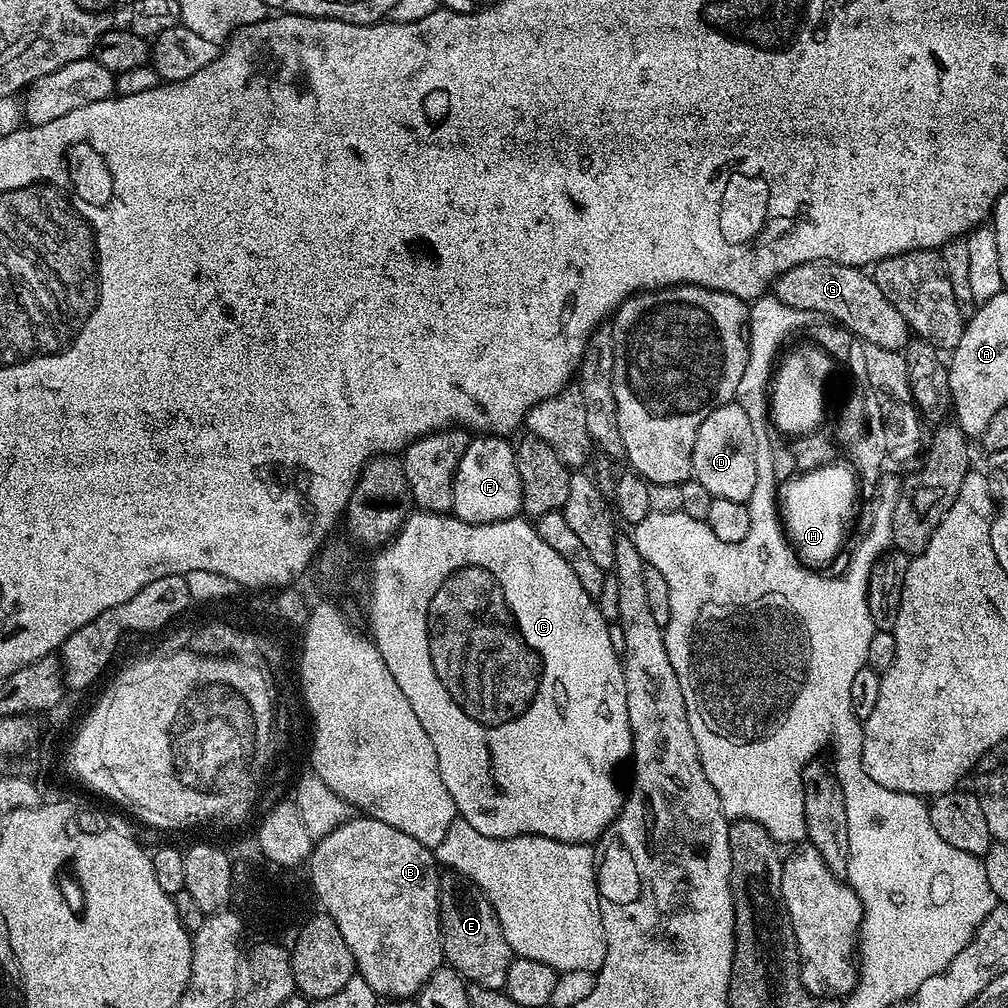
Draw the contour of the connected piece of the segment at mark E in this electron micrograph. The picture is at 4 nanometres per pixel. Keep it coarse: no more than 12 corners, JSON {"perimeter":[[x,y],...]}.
{"perimeter":[[440,877],[445,961],[503,989],[512,947],[487,896]]}

